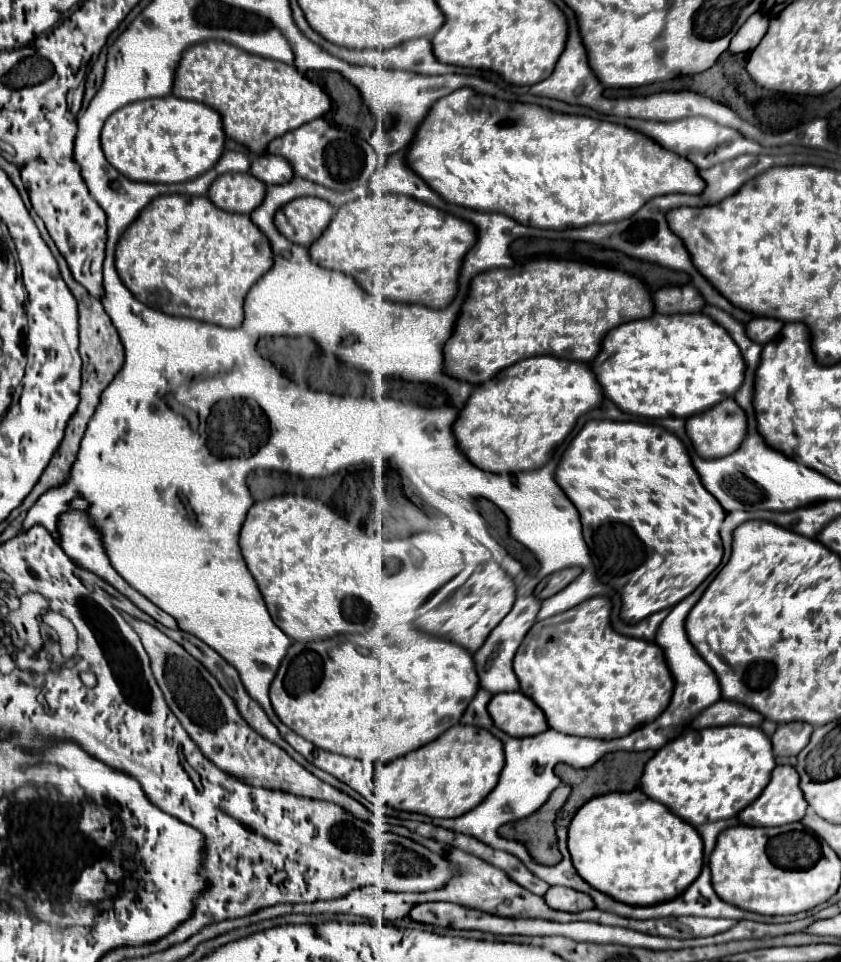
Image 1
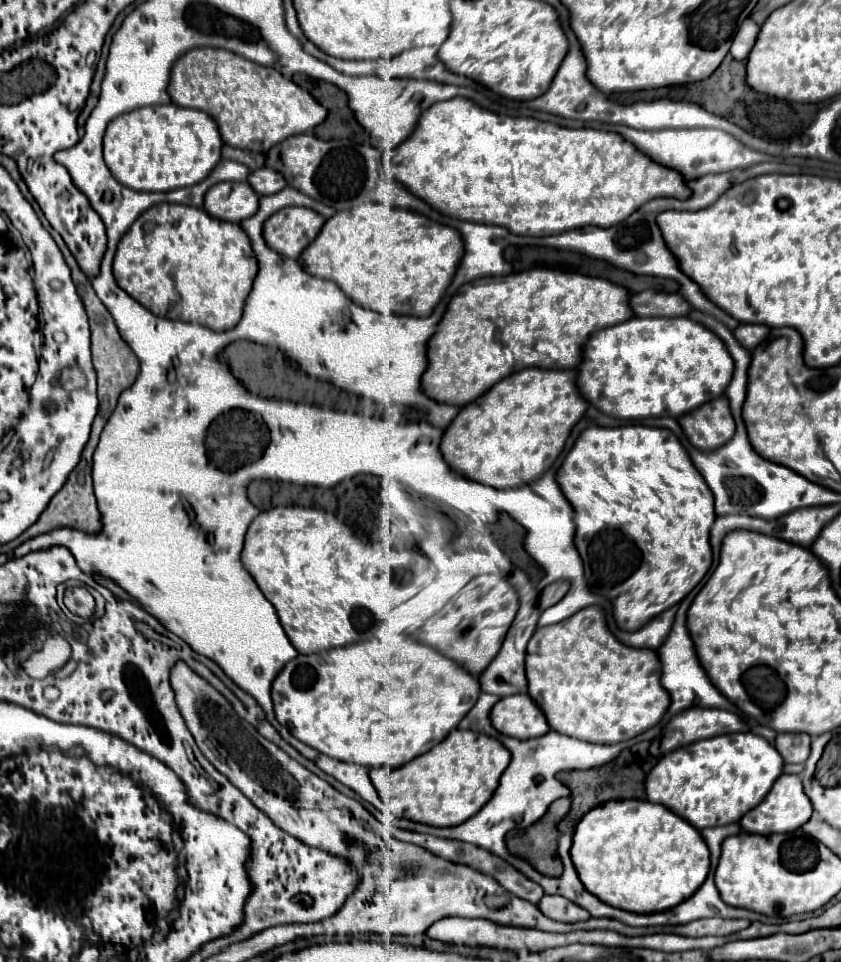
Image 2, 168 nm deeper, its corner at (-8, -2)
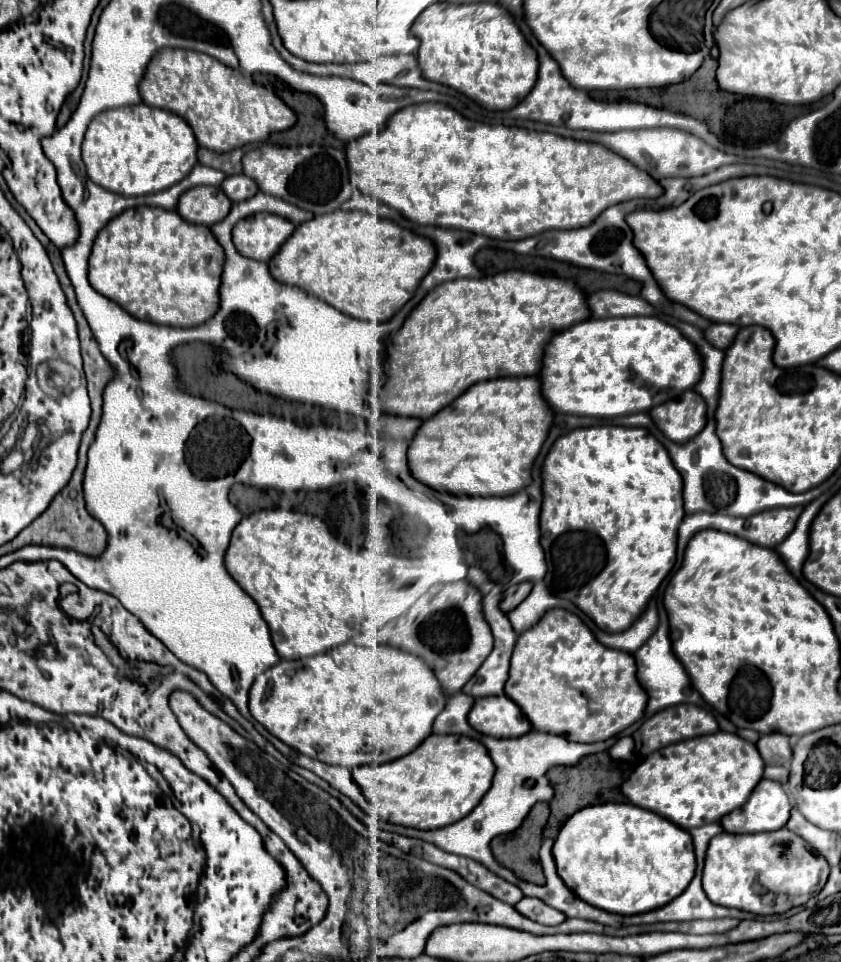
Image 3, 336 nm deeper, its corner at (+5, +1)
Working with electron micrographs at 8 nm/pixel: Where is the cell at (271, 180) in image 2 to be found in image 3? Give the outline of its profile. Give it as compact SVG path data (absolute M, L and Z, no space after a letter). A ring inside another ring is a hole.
M246 175L226 177L226 179L220 183L220 189L224 189L226 197L230 197L234 203L244 201L244 199L256 195L256 191L258 191L256 183L254 183L250 177L246 177Z

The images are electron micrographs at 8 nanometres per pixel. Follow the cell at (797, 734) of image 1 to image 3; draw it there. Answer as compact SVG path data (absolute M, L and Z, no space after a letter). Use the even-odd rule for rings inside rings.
M770 733L770 735L760 735L756 743L758 753L762 755L766 765L790 765L792 759L792 747L790 747L790 737L782 733Z

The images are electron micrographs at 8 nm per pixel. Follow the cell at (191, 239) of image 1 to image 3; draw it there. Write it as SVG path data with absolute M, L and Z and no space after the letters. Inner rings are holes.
M136 207L114 217L96 235L88 281L132 317L170 327L194 327L218 309L224 251L204 225L184 221L176 211Z

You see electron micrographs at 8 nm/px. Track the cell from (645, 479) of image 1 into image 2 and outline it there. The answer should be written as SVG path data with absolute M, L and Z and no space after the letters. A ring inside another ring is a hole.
M641 424L617 426L617 428L591 426L591 428L581 432L581 436L575 442L573 450L567 454L563 466L557 472L557 482L559 482L565 498L573 504L573 510L575 510L575 524L577 524L575 544L577 544L577 550L579 550L583 562L585 562L587 580L589 580L593 592L605 594L613 602L613 616L615 616L617 626L621 630L627 630L627 632L639 630L653 616L657 616L657 614L665 612L667 608L675 606L677 602L681 602L709 572L709 568L713 564L713 548L709 544L709 530L711 530L713 522L717 520L713 492L709 492L709 486L705 484L703 476L693 468L693 462L689 460L687 450L683 448L683 444L677 440L677 436L671 430L667 430L667 428L651 428L651 426L641 426Z

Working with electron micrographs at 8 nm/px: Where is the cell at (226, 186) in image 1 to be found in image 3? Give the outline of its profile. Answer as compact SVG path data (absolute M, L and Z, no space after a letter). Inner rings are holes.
M192 187L180 195L176 211L182 213L184 221L196 225L214 225L222 221L232 207L232 201L222 193L220 187Z

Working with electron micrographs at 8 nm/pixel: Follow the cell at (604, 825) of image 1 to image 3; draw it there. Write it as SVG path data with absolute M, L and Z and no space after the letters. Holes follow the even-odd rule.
M630 803L580 809L560 829L552 855L560 879L576 897L618 915L636 915L668 905L688 887L696 871L690 833Z

